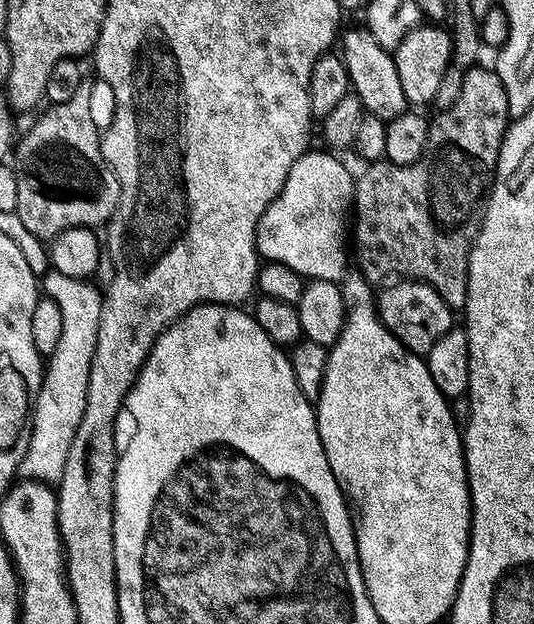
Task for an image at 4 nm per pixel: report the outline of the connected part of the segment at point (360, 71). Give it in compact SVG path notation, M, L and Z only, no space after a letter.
M363 25L353 28L352 31L344 30L341 35L341 47L342 43L341 54L345 61L345 69L349 73L351 91L361 101L364 112L378 119L390 121L401 117L401 113L408 111L409 104L405 97L405 89L401 89L401 77L397 77L397 65L395 64L394 54L381 49L381 45L377 45L377 41L373 38L373 33L369 33L366 26Z

